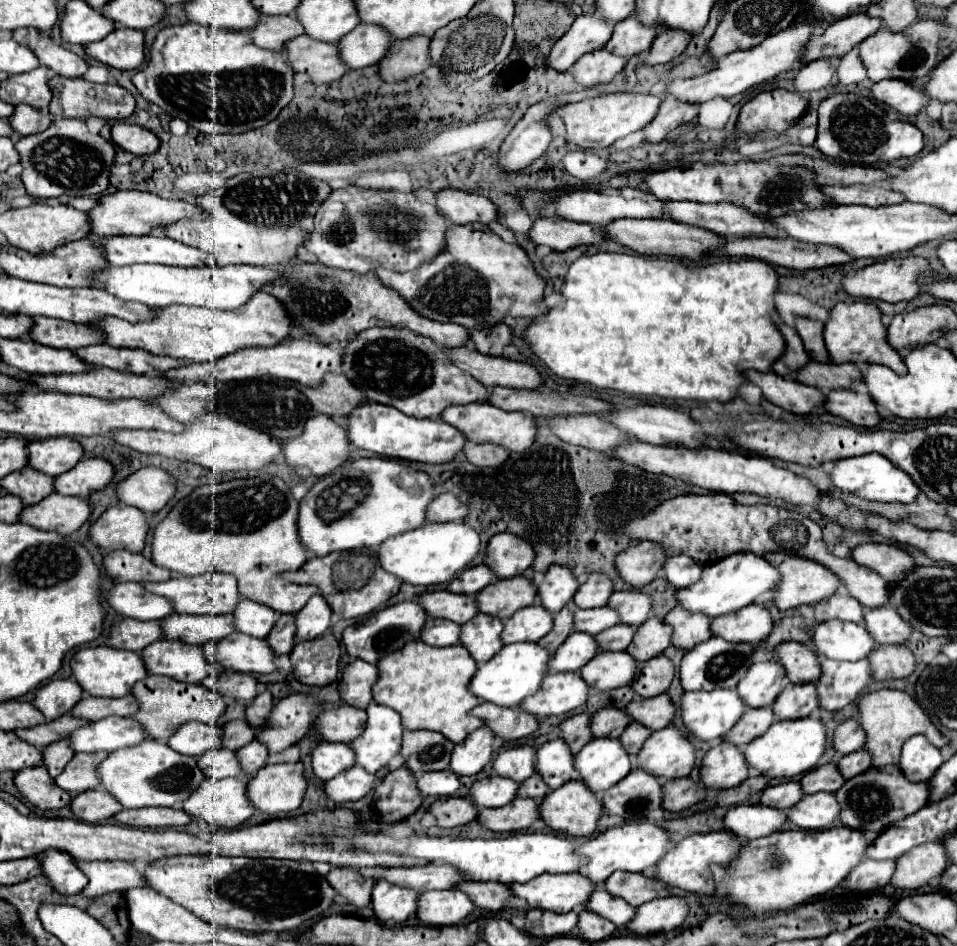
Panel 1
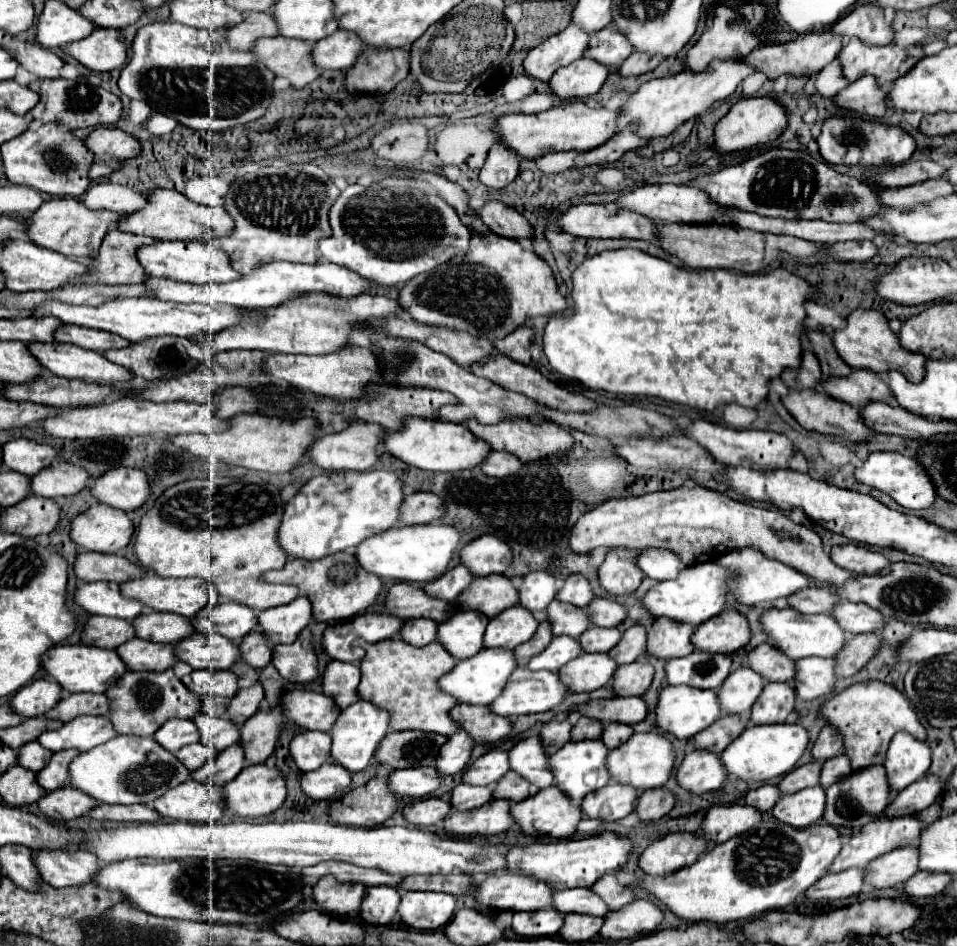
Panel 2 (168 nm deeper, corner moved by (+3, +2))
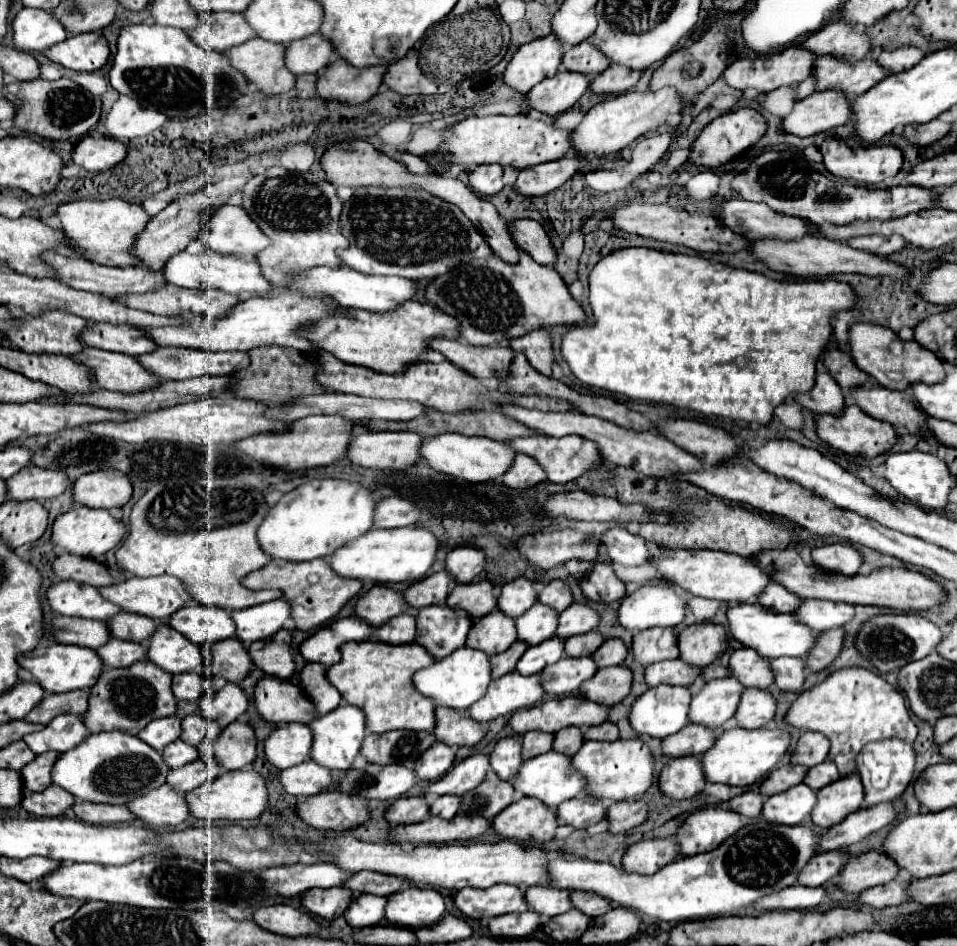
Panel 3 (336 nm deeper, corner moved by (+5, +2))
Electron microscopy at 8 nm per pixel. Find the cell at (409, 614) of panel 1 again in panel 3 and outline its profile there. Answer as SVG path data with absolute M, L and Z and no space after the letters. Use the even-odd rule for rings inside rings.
M355 616L333 620L323 628L319 628L313 636L309 636L301 644L299 652L307 662L333 666L341 660L339 648L345 642L351 642L351 640L361 642L361 640L367 640L369 634L371 634L371 626Z

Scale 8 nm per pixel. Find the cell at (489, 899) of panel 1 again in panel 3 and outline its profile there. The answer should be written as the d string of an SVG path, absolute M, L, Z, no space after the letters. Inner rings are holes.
M363 870L363 872L355 872L351 878L347 878L347 882L343 886L349 888L353 892L353 896L359 896L359 894L387 896L387 894L401 890L401 884L403 884L401 878Z

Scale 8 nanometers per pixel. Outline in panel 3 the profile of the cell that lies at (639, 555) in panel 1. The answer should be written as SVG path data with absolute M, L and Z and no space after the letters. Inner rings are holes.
M593 564L593 570L583 576L583 594L593 602L615 602L625 596L625 584L615 576L609 564Z

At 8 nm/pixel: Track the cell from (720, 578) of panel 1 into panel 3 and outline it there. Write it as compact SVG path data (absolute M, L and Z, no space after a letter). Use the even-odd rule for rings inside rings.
M669 582L641 586L621 600L617 608L617 622L631 632L655 626L677 626L683 622L685 604L685 590L671 586Z

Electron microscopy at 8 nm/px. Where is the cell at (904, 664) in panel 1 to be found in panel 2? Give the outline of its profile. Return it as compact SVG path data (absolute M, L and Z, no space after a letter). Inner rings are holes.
M859 634L853 636L845 648L837 654L837 674L839 676L855 676L861 668L865 668L873 656L879 652L883 640L877 634Z

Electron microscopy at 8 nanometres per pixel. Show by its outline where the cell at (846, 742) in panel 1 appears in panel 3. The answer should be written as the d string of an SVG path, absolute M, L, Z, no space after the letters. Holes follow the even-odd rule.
M803 732L793 754L791 754L791 764L801 764L801 766L815 766L821 764L829 754L829 740L819 734L819 732Z

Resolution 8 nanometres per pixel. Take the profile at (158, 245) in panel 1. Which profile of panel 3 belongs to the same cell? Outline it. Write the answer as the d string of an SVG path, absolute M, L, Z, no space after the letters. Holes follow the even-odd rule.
M207 250L205 254L199 254L199 256L193 256L189 252L179 252L173 258L169 258L163 272L165 272L165 278L169 284L183 286L183 288L197 288L197 290L215 288L215 290L223 290L227 294L249 292L253 296L263 296L263 294L269 294L271 290L275 290L275 286L271 282L267 282L267 278L263 278L263 272L259 270L259 264L255 260L247 260L247 258L239 258L239 256L225 256L225 254L217 254L213 250Z

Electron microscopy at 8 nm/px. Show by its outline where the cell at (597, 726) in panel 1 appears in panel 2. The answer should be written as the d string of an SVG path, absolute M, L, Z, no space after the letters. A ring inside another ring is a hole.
M581 716L571 730L573 742L577 742L577 740L597 740L597 738L601 738L601 734L603 734L603 724L589 718L589 716Z

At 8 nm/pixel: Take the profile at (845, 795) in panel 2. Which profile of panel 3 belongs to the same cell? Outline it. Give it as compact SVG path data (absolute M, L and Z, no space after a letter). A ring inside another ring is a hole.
M849 774L817 790L817 804L811 810L811 820L819 828L839 824L847 814L857 812L863 804L863 784L857 774Z

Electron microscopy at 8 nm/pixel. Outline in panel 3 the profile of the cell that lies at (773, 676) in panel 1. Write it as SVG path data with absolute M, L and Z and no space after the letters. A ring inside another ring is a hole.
M735 678L707 682L691 700L691 722L717 730L729 720L739 704L743 686Z

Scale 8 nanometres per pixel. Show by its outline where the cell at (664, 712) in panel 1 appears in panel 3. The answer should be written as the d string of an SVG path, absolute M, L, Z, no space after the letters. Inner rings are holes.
M565 696L547 700L539 706L533 706L531 710L517 710L507 726L519 736L531 730L555 734L567 726L577 726L585 730L587 726L597 726L605 722L607 712L607 706L599 706L579 696Z

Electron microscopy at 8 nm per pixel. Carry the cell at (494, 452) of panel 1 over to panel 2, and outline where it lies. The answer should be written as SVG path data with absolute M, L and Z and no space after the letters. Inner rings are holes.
M489 452L481 470L493 478L507 478L521 468L521 460L509 452Z

